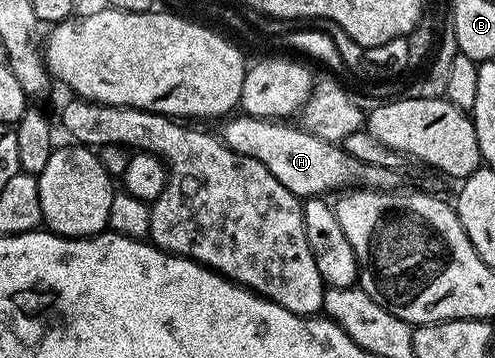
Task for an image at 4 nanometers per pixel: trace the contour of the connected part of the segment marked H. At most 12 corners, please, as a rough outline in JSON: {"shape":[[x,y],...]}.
{"shape":[[243,115],[223,144],[297,198],[384,190],[400,170],[364,165],[298,124]]}

